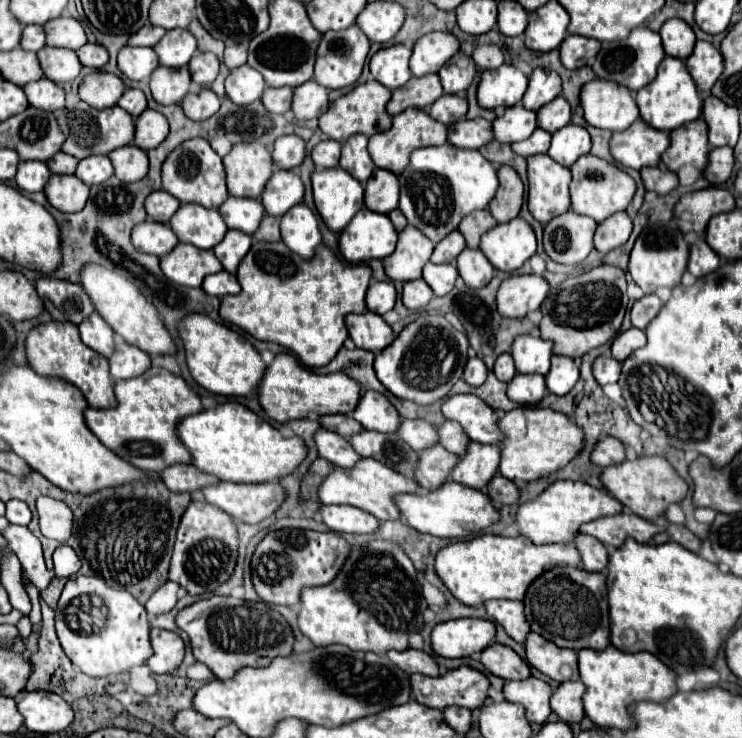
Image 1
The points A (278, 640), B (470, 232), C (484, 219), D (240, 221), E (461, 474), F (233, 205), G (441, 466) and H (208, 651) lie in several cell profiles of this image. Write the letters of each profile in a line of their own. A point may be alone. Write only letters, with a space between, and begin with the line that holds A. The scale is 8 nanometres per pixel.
A H
B C
D F
E
G

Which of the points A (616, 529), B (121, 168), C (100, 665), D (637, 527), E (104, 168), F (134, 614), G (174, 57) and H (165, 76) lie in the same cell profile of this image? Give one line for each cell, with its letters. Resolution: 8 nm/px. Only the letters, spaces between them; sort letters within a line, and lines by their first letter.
A D
B
C F
E
G
H

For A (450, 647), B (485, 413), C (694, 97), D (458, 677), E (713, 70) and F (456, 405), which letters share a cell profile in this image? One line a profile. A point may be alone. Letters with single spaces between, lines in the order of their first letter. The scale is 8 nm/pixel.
A
B F
C
D
E

